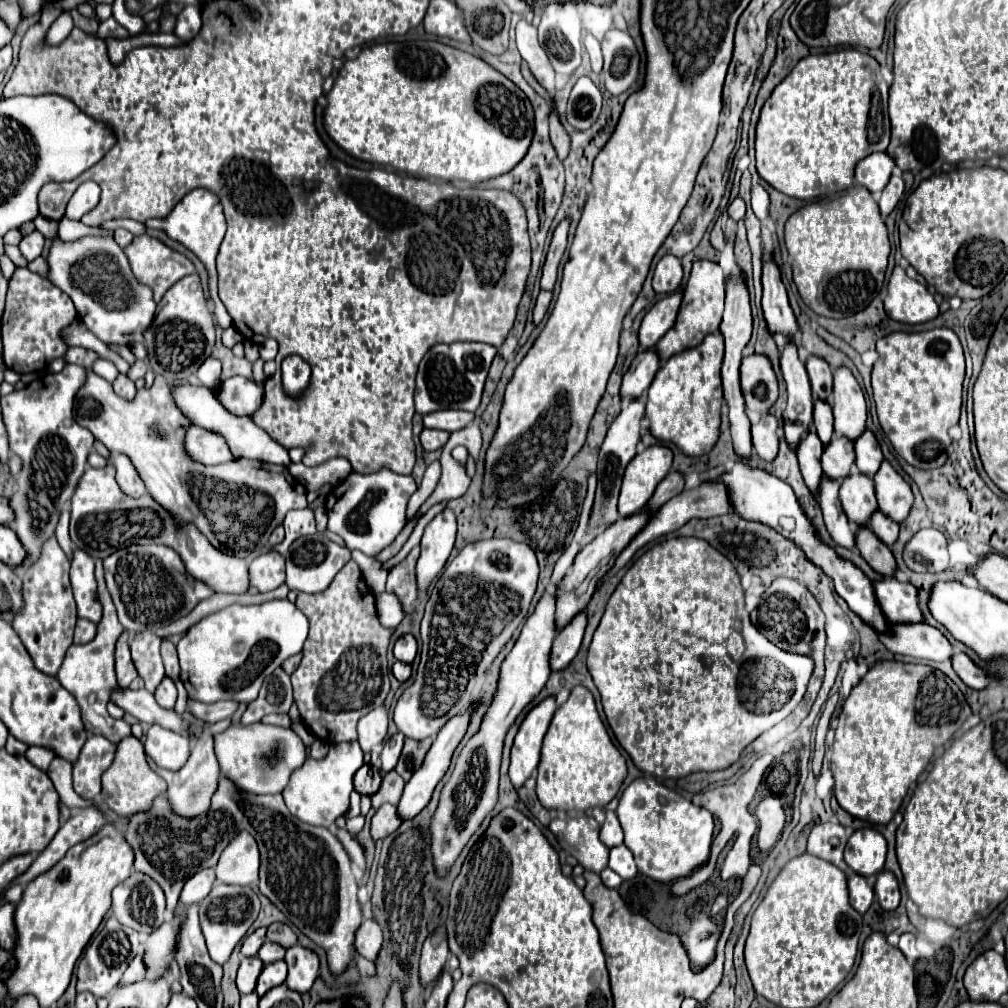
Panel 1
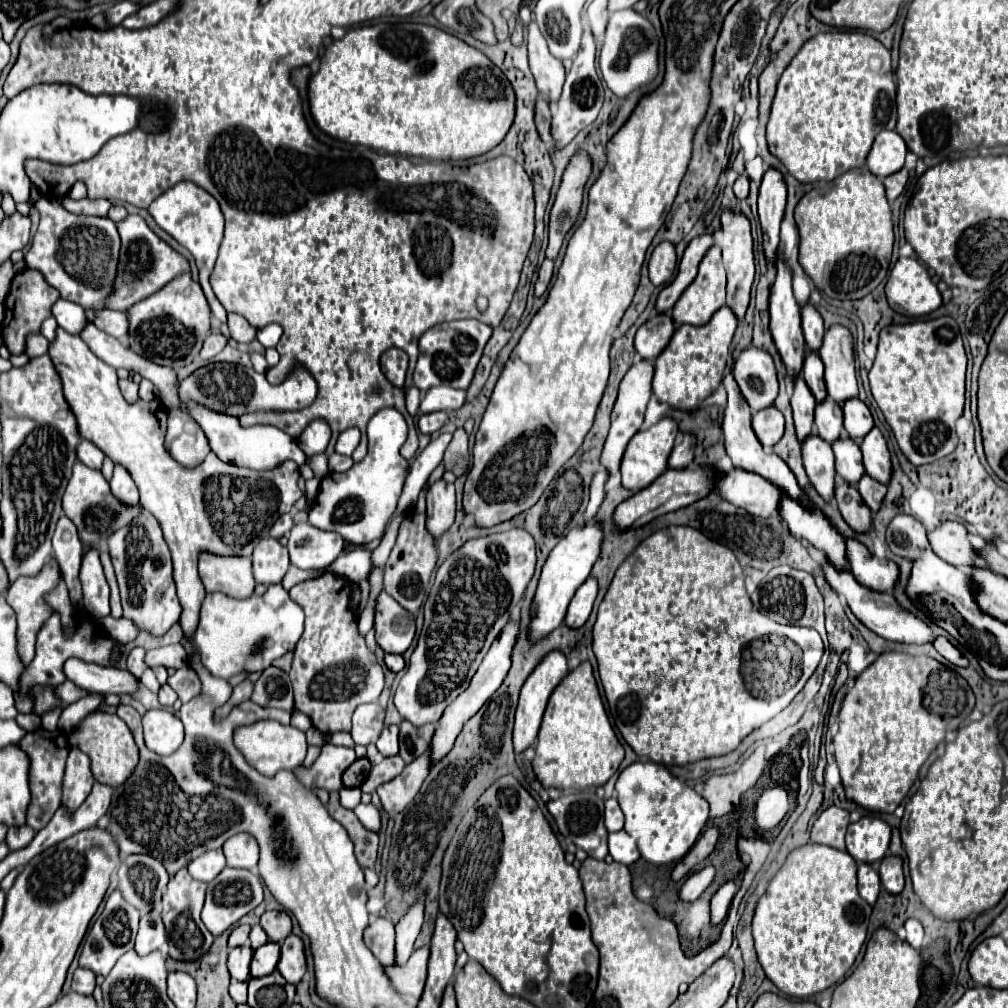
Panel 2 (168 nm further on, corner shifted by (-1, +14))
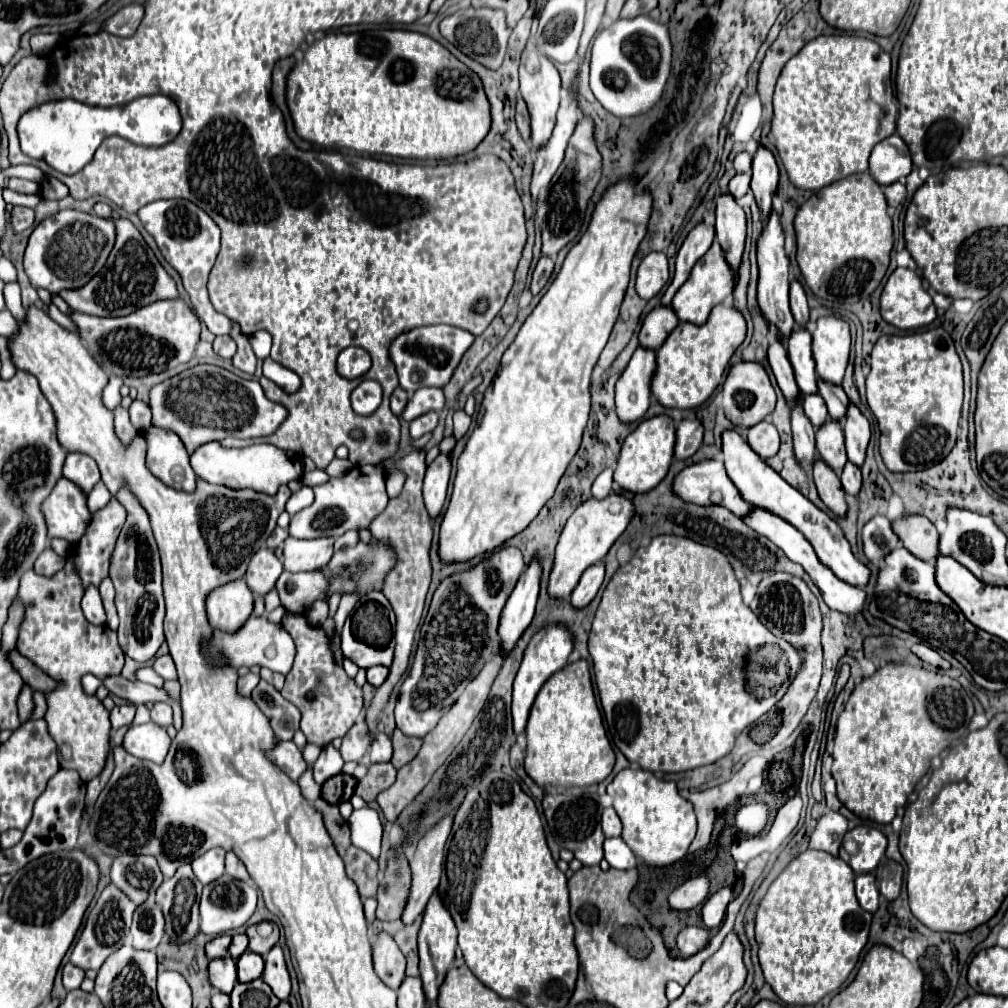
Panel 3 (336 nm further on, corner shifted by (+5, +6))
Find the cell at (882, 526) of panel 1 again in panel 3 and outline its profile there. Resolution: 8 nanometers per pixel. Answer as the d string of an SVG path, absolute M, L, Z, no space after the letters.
M848 460L846 466L844 466L844 470L842 470L842 474L840 474L840 482L842 482L842 488L844 488L848 494L856 496L856 494L860 492L860 486L862 486L860 468Z

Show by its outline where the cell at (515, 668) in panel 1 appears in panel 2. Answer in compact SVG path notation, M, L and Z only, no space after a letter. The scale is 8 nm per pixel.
M590 522L586 526L578 526L578 528L570 530L568 536L550 552L550 556L542 568L542 576L540 576L540 582L538 582L538 588L536 588L532 606L530 606L532 620L528 624L528 636L530 636L528 640L532 644L544 640L548 634L552 634L564 622L572 596L576 594L578 586L590 576L592 564L596 562L598 552L600 552L600 542L602 542L600 524Z

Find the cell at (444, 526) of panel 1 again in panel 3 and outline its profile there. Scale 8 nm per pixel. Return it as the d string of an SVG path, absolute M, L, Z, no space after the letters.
M438 454L434 462L428 464L424 478L424 502L432 518L436 518L444 506L448 480L450 480L450 454Z

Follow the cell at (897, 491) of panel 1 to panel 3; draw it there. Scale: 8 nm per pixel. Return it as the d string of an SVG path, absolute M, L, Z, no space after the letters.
M852 402L848 404L842 428L844 428L844 436L846 436L848 460L856 462L856 466L862 466L862 462L866 458L866 446L870 440L870 424Z

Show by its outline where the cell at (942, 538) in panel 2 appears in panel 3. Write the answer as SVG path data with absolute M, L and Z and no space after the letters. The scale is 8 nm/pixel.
M914 514L914 516L904 516L900 520L894 520L892 530L906 546L906 550L916 554L916 558L928 560L928 562L936 560L938 530L926 516Z

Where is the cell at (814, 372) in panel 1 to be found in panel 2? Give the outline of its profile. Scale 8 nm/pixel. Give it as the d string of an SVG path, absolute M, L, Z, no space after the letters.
M806 304L802 310L802 330L804 330L804 338L806 338L806 350L820 352L822 340L824 340L822 316L810 304Z

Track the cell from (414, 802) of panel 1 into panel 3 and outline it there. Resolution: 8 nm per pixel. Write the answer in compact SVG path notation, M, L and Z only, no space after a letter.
M532 558L532 562L520 574L518 584L510 594L504 606L504 614L500 618L500 638L504 638L504 656L508 656L508 650L532 622L540 592L540 578L542 578L540 560Z

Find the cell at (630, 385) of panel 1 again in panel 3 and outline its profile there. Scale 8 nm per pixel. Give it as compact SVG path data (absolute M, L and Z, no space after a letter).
M658 306L654 308L642 322L640 328L640 344L656 350L658 346L664 344L668 334L676 328L680 320L676 318L676 312L672 306Z

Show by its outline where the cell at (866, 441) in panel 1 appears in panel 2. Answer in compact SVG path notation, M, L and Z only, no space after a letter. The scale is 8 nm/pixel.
M854 398L850 402L844 402L842 408L844 408L844 430L848 438L862 440L874 428L874 420L868 406L862 400Z

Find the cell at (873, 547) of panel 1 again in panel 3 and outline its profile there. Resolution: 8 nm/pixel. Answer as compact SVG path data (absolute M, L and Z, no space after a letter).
M816 458L816 462L812 464L812 474L814 474L814 484L818 488L820 500L836 516L844 516L846 514L846 496L844 496L844 490L840 486L836 472L826 462Z

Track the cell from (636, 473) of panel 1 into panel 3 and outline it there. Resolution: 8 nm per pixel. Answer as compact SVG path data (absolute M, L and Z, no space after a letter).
M652 416L642 420L624 440L618 466L614 472L614 480L628 492L648 492L668 474L672 456L674 456L674 442L676 442L676 426L670 416Z

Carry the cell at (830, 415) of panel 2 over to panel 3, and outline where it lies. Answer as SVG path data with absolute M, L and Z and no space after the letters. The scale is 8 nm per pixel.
M808 394L804 396L804 412L810 418L812 426L818 430L820 424L824 424L828 420L828 410L824 406L824 400L820 398L820 394Z

